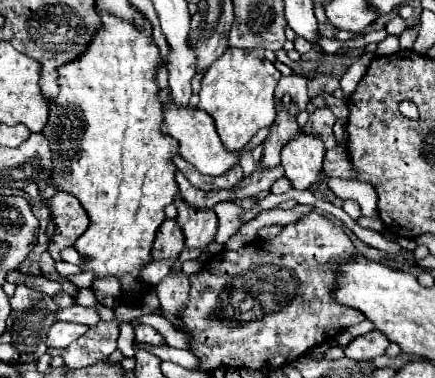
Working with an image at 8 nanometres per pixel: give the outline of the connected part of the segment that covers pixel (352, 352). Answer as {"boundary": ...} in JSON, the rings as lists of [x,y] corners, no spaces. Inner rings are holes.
{"boundary":[[[369,331],[345,347],[345,355],[353,361],[373,361],[389,347],[389,339],[379,331]]]}

